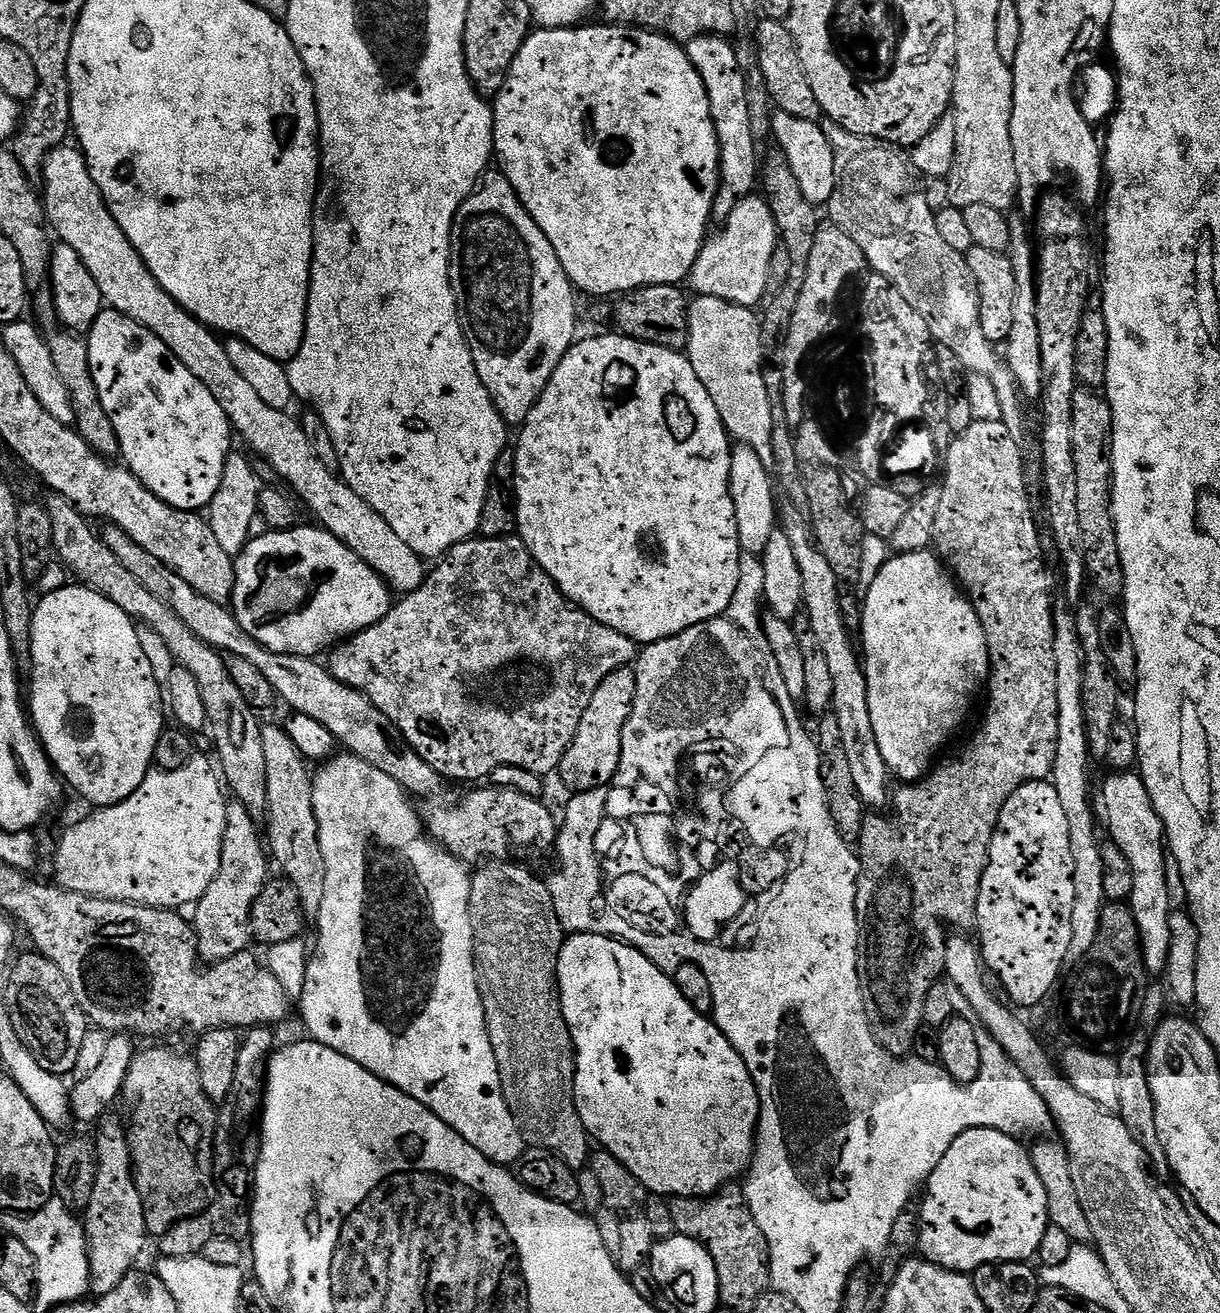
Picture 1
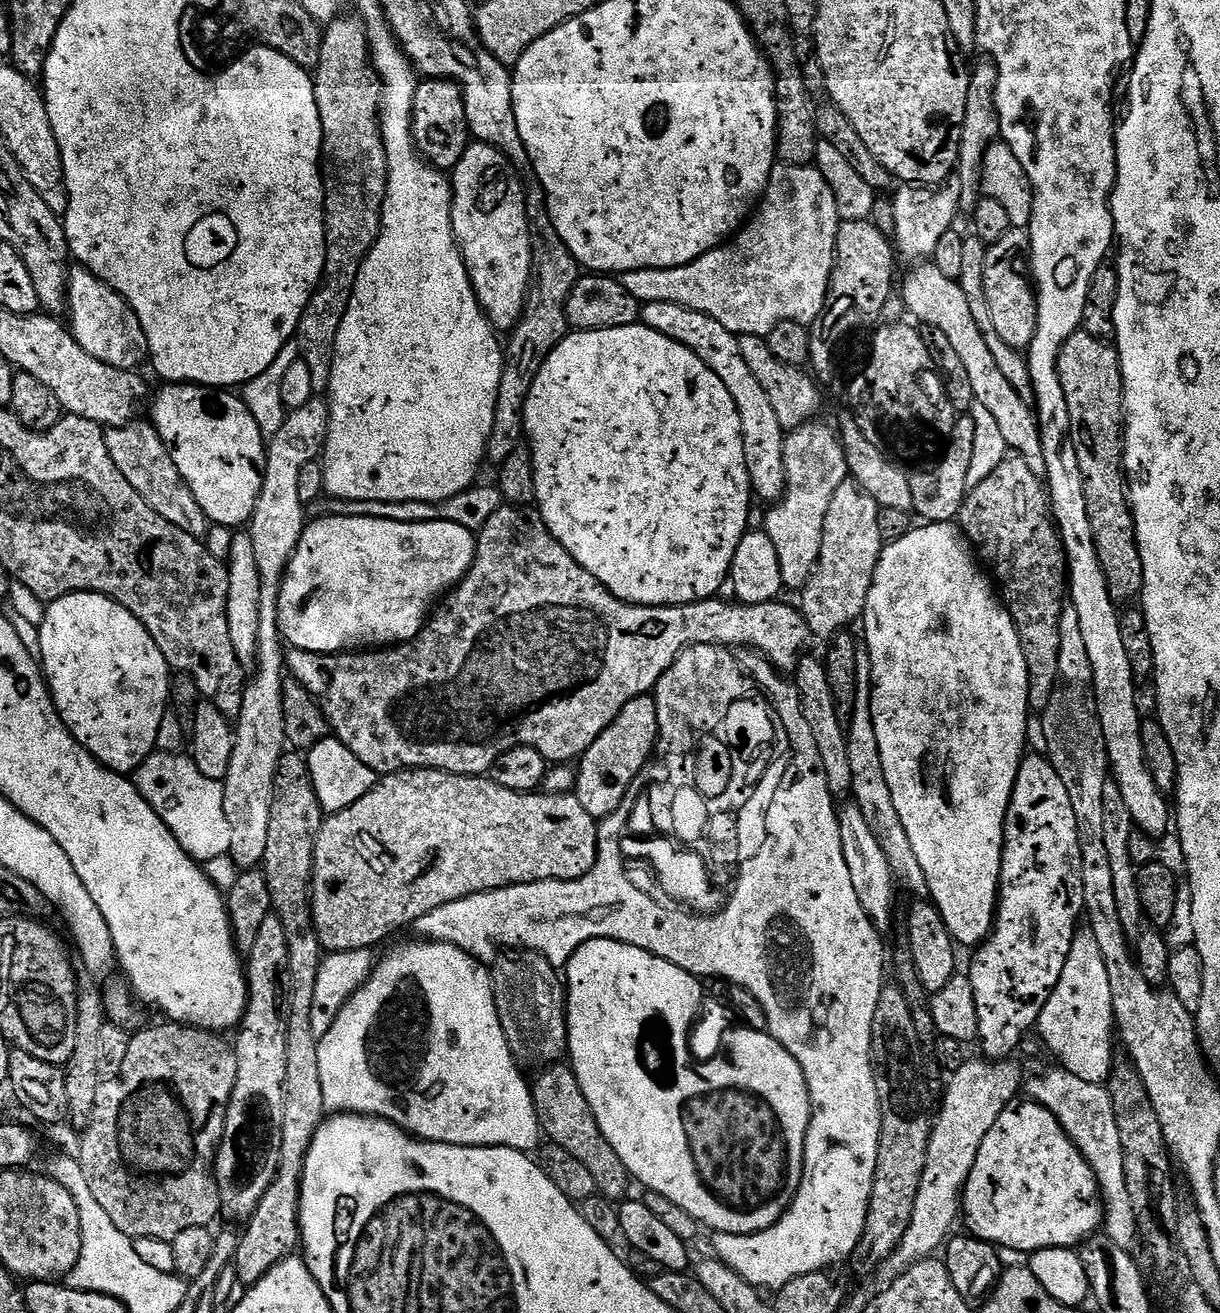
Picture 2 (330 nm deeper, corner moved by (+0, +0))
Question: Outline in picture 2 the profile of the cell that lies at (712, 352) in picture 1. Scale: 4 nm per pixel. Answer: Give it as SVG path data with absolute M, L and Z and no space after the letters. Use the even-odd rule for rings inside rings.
M650 302L640 310L639 323L650 330L658 330L658 334L666 334L666 338L674 338L682 346L686 346L730 390L730 398L734 398L734 406L738 410L738 418L742 426L742 446L746 454L746 470L750 474L752 491L767 502L776 502L784 494L784 437L786 430L778 422L778 414L774 414L774 406L770 406L770 398L766 398L766 390L754 378L750 366L746 366L746 358L742 358L740 341L736 333L726 330L722 322L714 322L706 314L698 310L690 310L686 306L678 306L674 302Z

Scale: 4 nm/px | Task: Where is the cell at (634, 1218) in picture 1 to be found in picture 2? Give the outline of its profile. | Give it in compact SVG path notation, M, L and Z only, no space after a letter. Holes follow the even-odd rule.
M564 1062L553 1063L541 1072L544 1073L536 1081L533 1079L530 1087L543 1135L551 1143L562 1146L562 1150L574 1154L574 1158L578 1158L578 1162L582 1162L582 1166L586 1166L586 1170L590 1170L599 1195L611 1202L623 1201L629 1195L628 1171L622 1158L618 1158L618 1154L614 1154L614 1146L610 1146L610 1142L606 1142L606 1138L590 1110L590 1102L586 1102L586 1098L582 1094L582 1086L578 1086L578 1078L572 1073L571 1067Z

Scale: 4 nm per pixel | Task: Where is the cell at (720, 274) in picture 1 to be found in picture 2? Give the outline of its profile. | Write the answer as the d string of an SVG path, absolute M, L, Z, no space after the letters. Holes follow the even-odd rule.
M780 162L777 163L770 174L768 185L764 195L760 197L758 207L751 213L747 223L727 242L721 244L718 248L711 248L706 255L700 256L689 264L683 264L677 268L643 268L642 270L625 272L619 277L619 281L629 294L640 301L641 305L646 305L650 302L674 302L678 306L686 306L690 310L698 310L702 314L714 318L714 322L722 322L722 326L726 326L726 330L736 333L737 337L763 336L766 338L770 334L770 330L774 330L774 326L778 326L778 322L789 320L790 322L811 326L817 323L818 317L825 311L828 299L828 283L832 277L832 267L836 261L836 239L838 238L838 230L841 223L838 206L834 202L834 194L830 190L826 178L822 178L820 171L812 164L796 166Z

